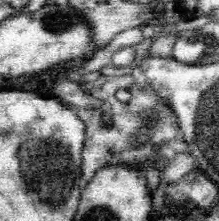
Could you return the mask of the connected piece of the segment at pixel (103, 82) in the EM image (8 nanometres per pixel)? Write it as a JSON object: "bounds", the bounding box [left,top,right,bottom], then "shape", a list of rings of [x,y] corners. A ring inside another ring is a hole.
{"bounds":[77,75,181,187],"shape":[[[103,75],[97,81],[87,81],[83,85],[83,89],[91,95],[95,95],[97,99],[103,99],[103,111],[93,111],[93,109],[77,109],[77,113],[81,115],[83,123],[87,125],[87,137],[85,137],[85,145],[83,145],[83,187],[101,171],[107,169],[111,165],[133,165],[133,163],[149,163],[151,159],[157,157],[159,153],[159,145],[163,145],[169,139],[181,137],[181,129],[179,129],[179,121],[175,119],[173,111],[161,101],[157,99],[149,89],[149,85],[143,89],[135,83],[133,75],[123,75],[123,77],[109,77]],[[119,89],[127,89],[131,93],[131,101],[129,103],[121,103],[115,93]],[[103,115],[111,117],[111,125],[103,127]]]}

